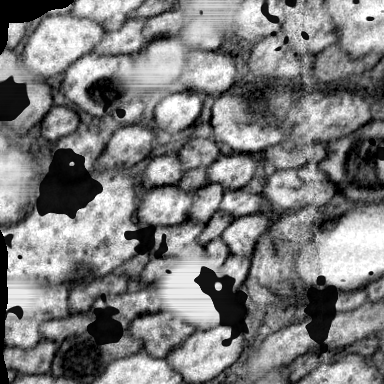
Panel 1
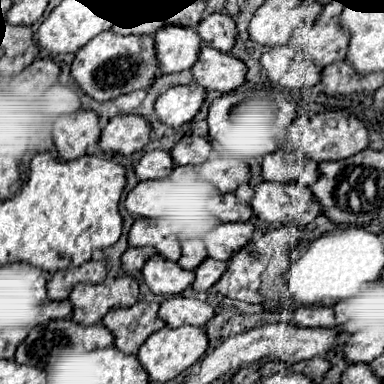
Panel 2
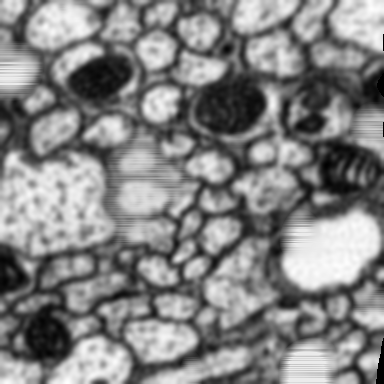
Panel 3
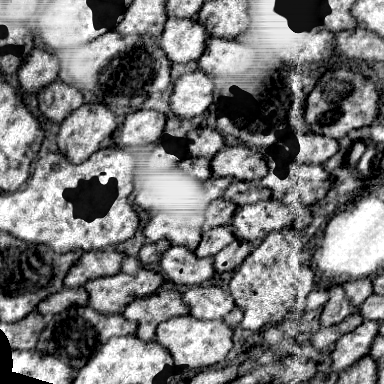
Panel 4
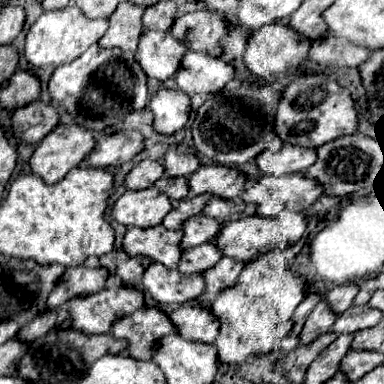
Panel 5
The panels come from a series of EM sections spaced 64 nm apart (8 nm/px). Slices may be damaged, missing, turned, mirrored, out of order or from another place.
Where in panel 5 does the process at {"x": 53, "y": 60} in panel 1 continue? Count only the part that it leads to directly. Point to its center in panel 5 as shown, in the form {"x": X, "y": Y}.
{"x": 59, "y": 37}

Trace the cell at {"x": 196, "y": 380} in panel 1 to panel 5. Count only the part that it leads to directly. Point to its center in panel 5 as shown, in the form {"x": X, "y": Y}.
{"x": 188, "y": 367}

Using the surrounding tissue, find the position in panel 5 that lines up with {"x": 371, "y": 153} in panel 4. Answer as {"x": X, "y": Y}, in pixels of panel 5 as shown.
{"x": 350, "y": 162}

